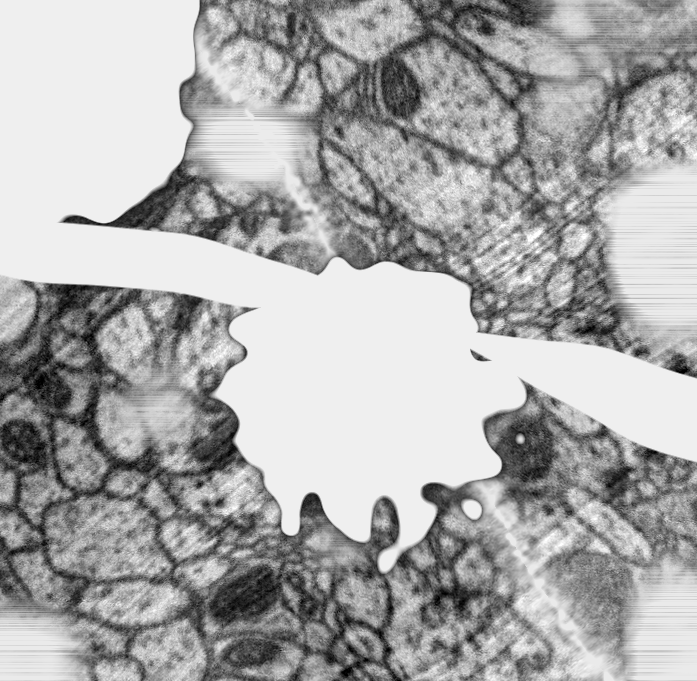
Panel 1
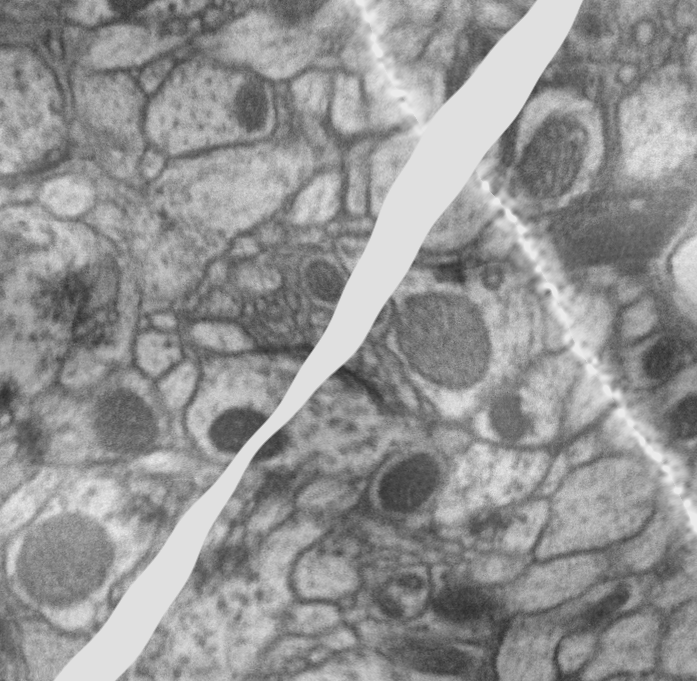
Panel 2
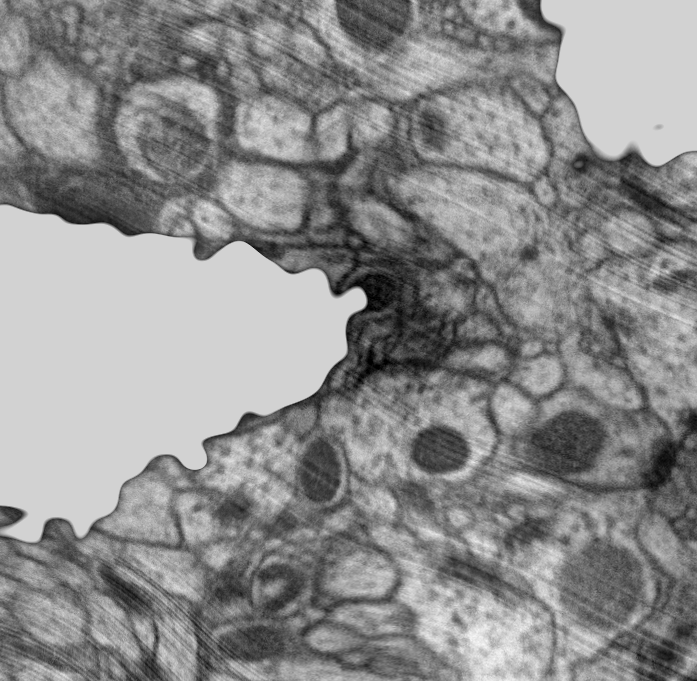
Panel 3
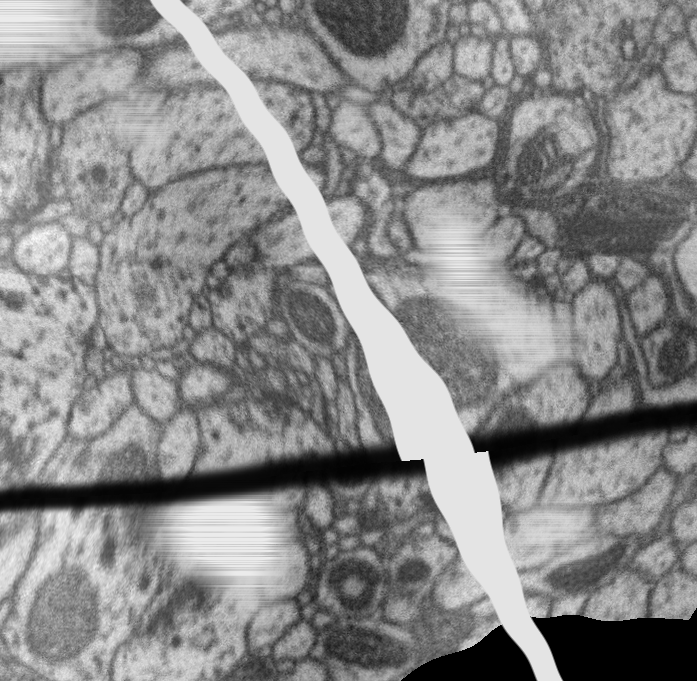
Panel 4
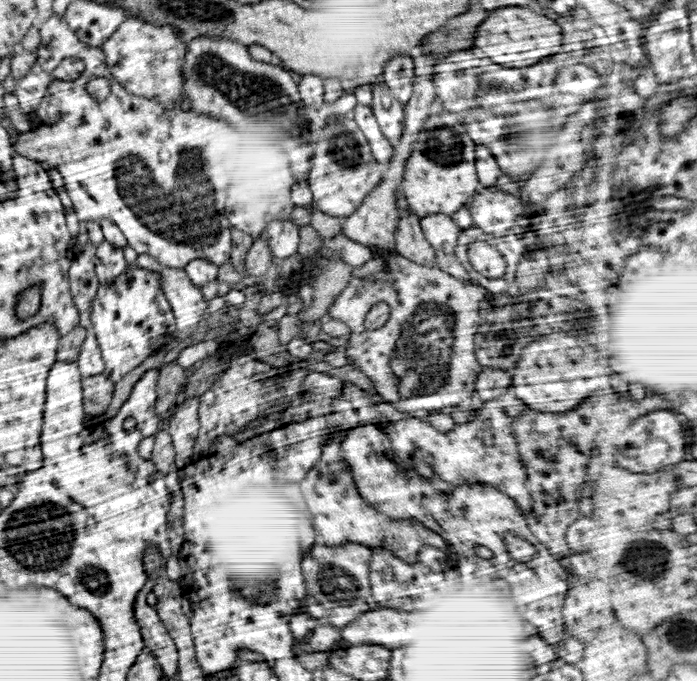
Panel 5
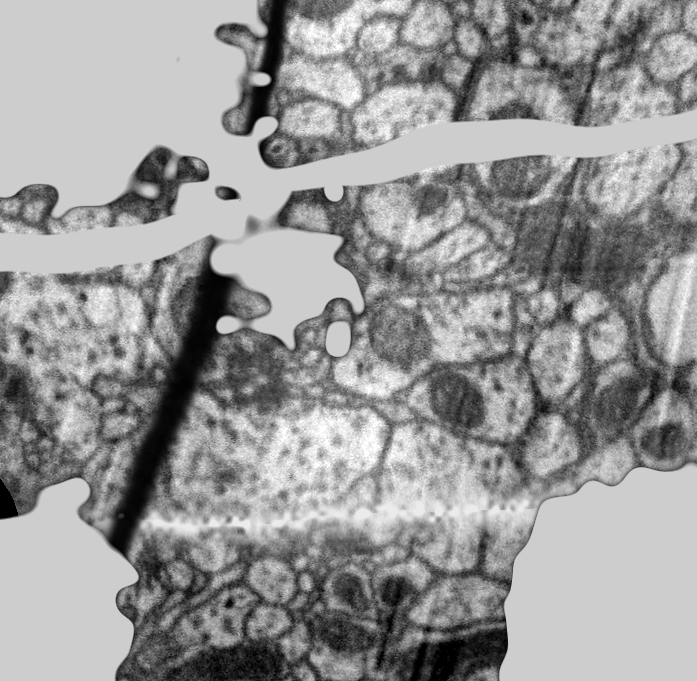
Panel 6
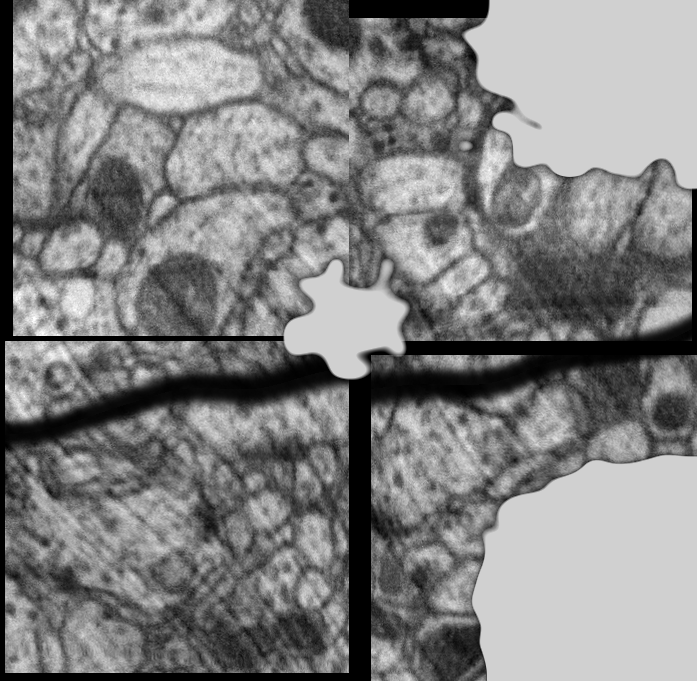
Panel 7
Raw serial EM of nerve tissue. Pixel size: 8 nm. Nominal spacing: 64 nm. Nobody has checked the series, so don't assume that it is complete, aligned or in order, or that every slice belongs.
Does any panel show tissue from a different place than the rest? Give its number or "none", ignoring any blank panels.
5

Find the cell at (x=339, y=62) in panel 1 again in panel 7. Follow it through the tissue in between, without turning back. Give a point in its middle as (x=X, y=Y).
(x=339, y=160)

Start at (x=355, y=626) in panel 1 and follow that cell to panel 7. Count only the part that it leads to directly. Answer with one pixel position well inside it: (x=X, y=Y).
(x=311, y=590)

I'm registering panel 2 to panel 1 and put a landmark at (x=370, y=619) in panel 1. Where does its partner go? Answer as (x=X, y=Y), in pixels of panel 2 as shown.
(x=315, y=594)

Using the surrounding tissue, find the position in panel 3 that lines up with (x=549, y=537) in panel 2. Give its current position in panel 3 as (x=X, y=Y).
(x=167, y=526)

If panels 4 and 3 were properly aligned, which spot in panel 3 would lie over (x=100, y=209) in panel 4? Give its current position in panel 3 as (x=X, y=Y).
(x=578, y=198)

